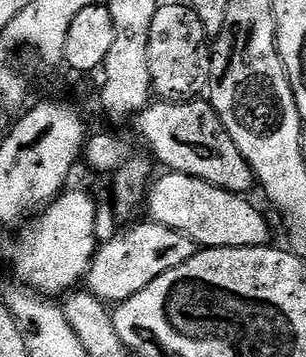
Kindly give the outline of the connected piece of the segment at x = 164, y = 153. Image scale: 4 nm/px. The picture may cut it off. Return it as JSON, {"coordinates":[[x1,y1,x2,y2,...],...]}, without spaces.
{"coordinates":[[195,97,181,103,151,102,132,120,138,135,154,150,153,158,163,163,170,173,196,177,208,185,245,196,255,190,256,180,248,161,236,149,236,141,228,137,228,129,220,121,216,109,205,98]]}

